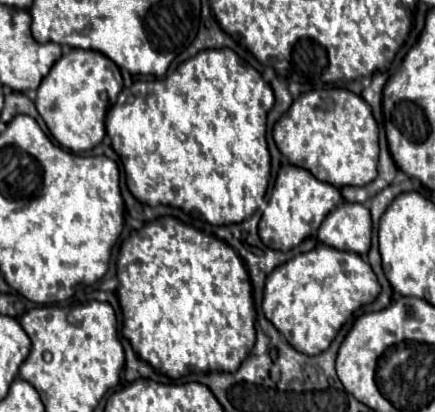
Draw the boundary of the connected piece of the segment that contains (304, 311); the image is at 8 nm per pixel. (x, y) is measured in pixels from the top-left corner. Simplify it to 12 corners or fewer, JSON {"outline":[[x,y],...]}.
{"outline":[[317,244],[269,274],[263,314],[325,352],[379,292],[359,254]]}

